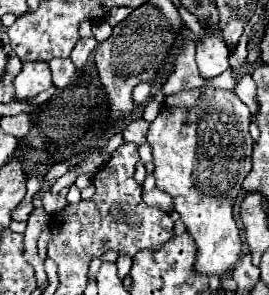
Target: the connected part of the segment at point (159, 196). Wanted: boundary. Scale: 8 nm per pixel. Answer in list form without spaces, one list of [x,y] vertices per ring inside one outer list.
[[[153,188],[153,190],[149,192],[143,192],[142,198],[147,205],[155,206],[155,208],[159,208],[159,210],[163,210],[163,212],[171,212],[171,210],[173,210],[171,196],[165,194],[165,192],[161,192],[159,188]]]

